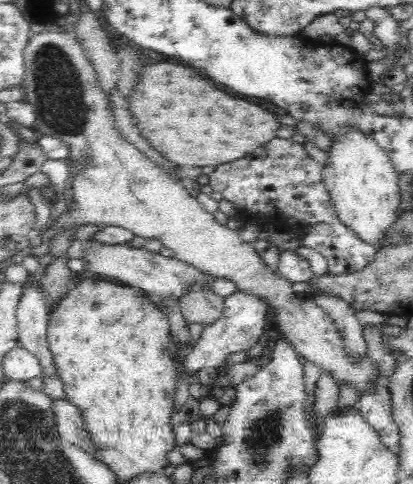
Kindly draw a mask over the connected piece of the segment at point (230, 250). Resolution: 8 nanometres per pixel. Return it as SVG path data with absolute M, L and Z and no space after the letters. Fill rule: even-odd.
M40 30L28 36L22 52L25 66L24 80L20 87L23 92L22 100L30 103L35 112L34 131L38 136L49 135L68 146L70 163L70 185L72 199L65 212L58 214L58 220L52 228L42 228L42 240L51 244L54 237L58 237L68 227L94 224L103 227L122 227L132 231L142 238L158 238L164 248L170 248L173 257L200 270L202 274L213 278L226 278L236 284L240 293L250 295L264 301L264 305L274 312L272 322L278 323L278 330L300 358L313 362L323 368L337 381L345 380L355 386L360 394L372 382L372 378L382 380L376 376L376 368L369 357L364 357L357 363L352 363L344 351L344 343L330 315L314 300L300 302L296 292L292 290L292 283L286 278L278 276L275 268L268 267L260 258L252 243L242 241L238 230L230 229L216 222L214 214L208 213L197 198L190 196L182 185L179 174L173 174L166 168L152 162L144 154L129 144L114 128L114 116L110 109L109 96L102 90L96 71L84 52L83 46L75 39L73 32L58 32L56 30Z

